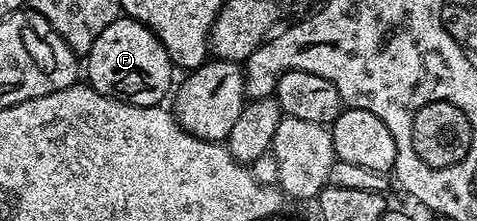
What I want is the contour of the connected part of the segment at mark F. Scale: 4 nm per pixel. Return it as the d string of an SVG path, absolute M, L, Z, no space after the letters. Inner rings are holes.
M128 17L111 21L111 25L107 25L107 29L99 33L99 37L95 37L87 62L89 62L88 86L107 97L131 105L156 107L164 104L174 86L175 68L159 37L155 37L155 33L151 33L151 29L144 27L139 21Z

